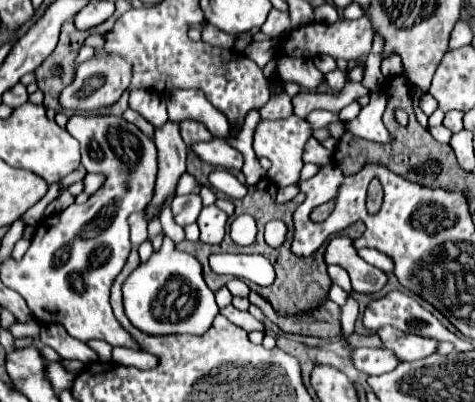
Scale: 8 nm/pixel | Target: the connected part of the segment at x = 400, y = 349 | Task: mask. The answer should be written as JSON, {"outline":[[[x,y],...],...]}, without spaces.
{"outline":[[[383,326],[377,332],[377,336],[381,338],[383,346],[393,350],[403,362],[427,358],[437,352],[437,340],[423,338],[419,334],[407,334],[407,332],[393,328],[393,326]]]}

